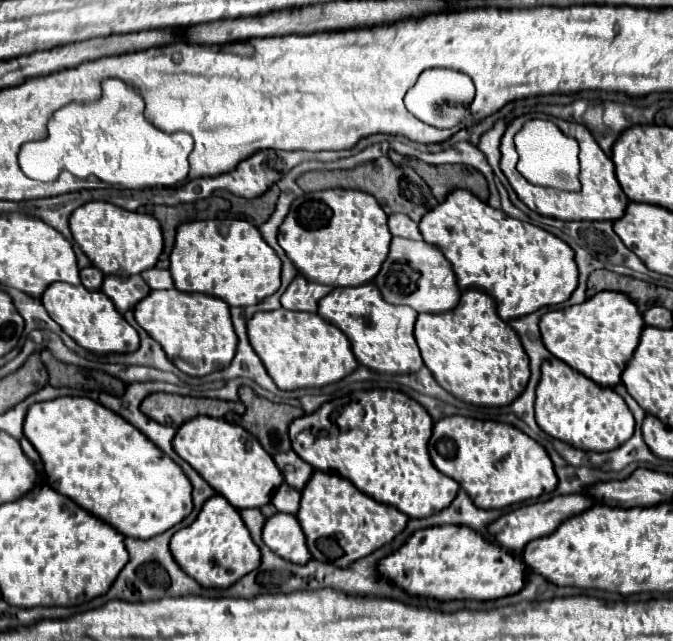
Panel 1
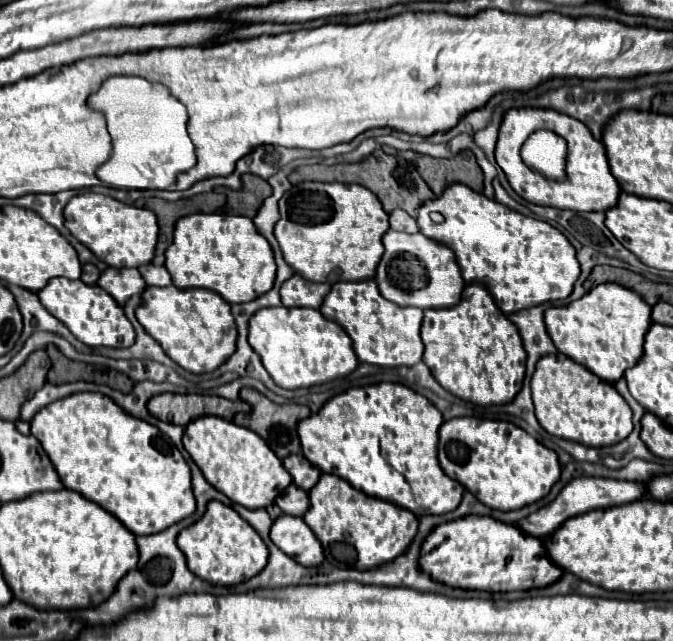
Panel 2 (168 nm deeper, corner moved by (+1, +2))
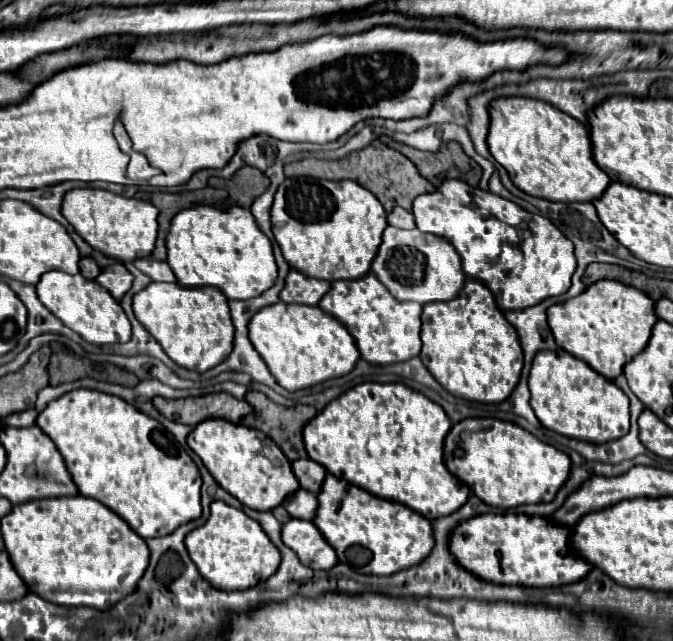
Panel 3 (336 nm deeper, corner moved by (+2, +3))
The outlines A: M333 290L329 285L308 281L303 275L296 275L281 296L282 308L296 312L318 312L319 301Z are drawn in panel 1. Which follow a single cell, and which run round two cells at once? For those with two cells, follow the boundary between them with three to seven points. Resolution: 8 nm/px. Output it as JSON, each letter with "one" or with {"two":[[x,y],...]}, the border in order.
{"A":"one"}

